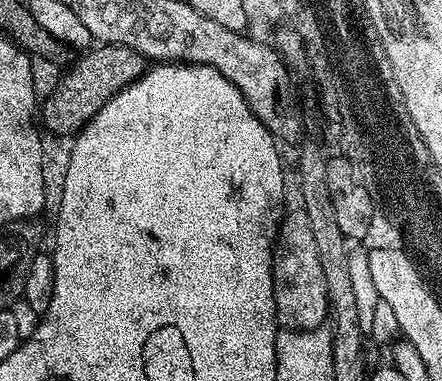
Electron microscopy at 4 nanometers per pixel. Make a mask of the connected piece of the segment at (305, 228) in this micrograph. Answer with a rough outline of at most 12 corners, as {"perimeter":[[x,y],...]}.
{"perimeter":[[303,208],[280,218],[272,247],[276,320],[319,329],[326,277]]}

